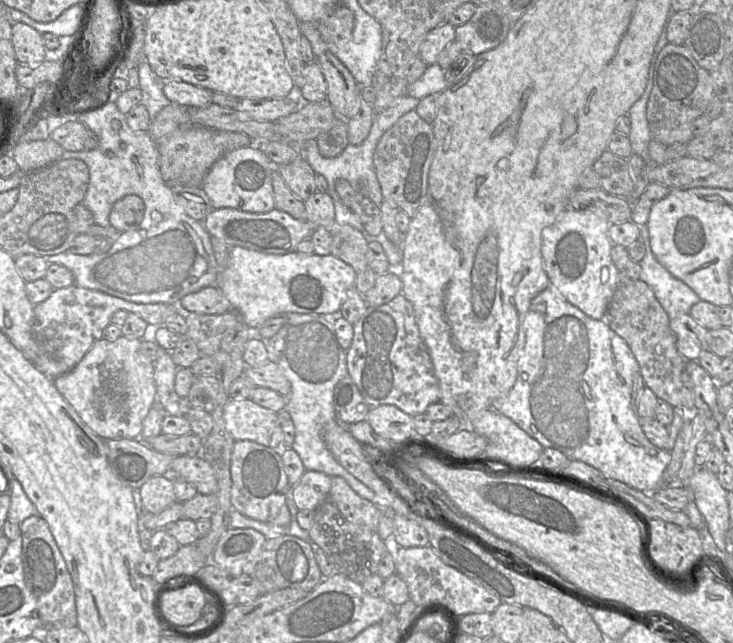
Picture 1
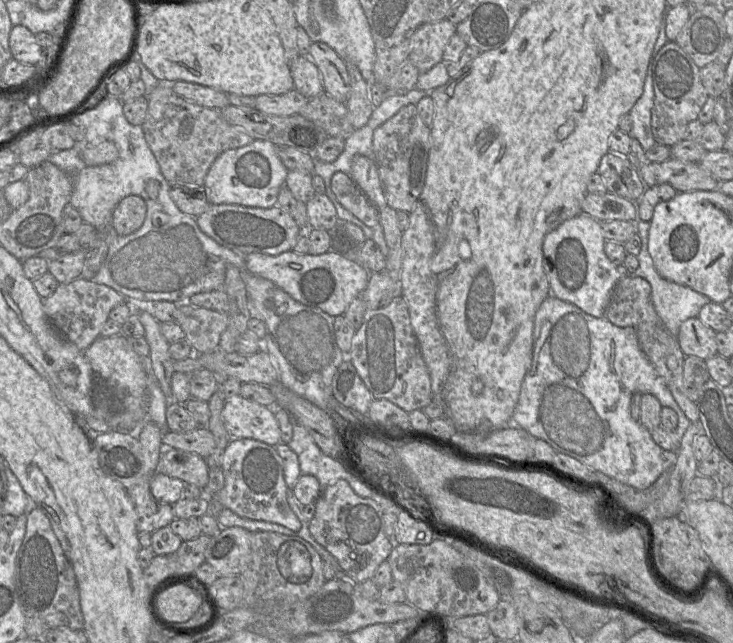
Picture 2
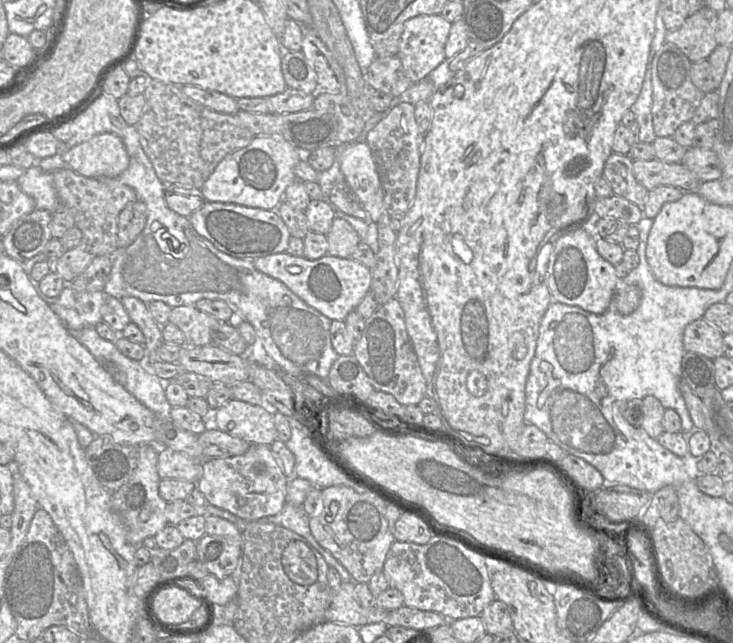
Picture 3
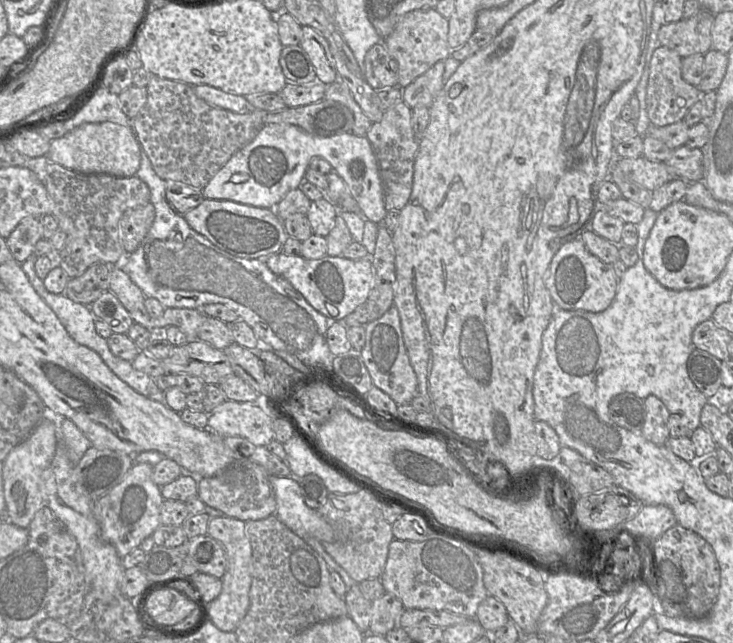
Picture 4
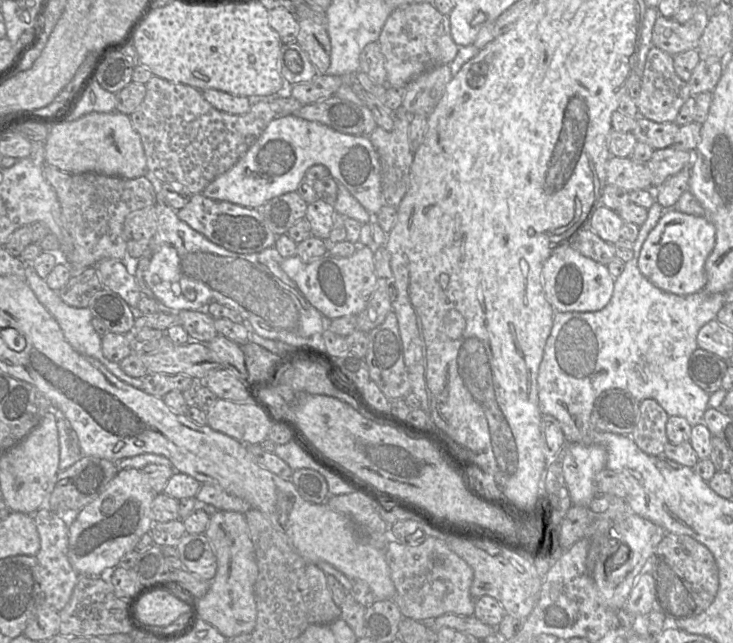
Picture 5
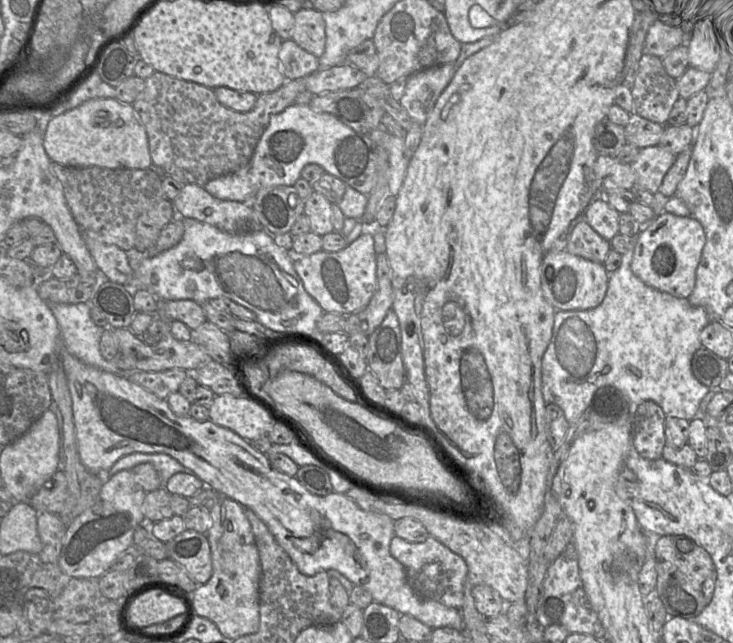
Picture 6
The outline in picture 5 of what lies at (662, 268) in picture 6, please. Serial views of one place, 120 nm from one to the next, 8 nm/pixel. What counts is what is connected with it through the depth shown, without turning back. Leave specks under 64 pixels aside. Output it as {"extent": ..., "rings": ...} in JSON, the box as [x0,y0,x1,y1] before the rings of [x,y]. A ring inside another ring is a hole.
{"extent":[638,209,715,295],"rings":[[[666,209],[643,243],[638,267],[658,288],[677,295],[689,295],[705,288],[705,262],[715,246],[715,226],[704,216]]]}

